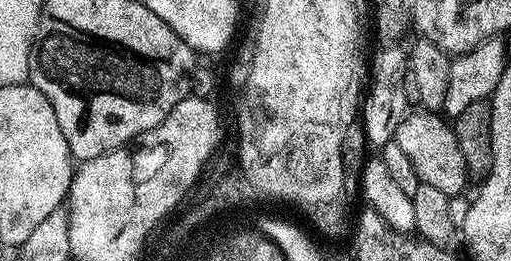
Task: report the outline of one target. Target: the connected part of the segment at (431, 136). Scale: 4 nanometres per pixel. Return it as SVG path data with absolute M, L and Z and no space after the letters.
M408 112L397 127L395 142L397 147L401 147L401 151L405 151L409 163L413 163L413 171L417 171L422 184L437 187L437 191L445 191L447 197L457 196L467 189L465 187L469 184L469 178L461 147L457 147L457 135L454 128L438 112Z

